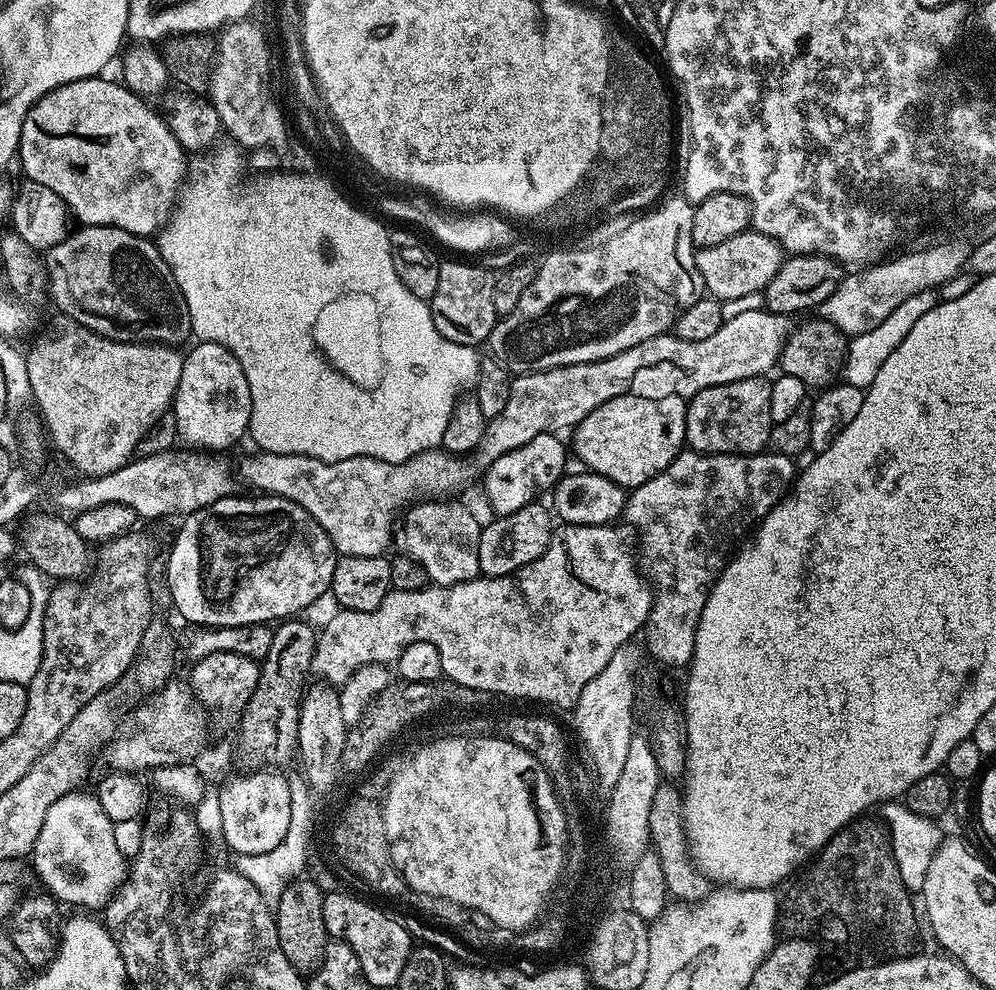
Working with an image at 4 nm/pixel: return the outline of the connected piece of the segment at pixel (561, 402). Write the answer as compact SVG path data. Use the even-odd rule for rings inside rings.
M748 308L744 312L736 312L729 315L725 319L724 324L720 330L715 331L710 338L703 339L702 341L684 341L680 340L675 334L665 334L662 336L655 336L646 342L642 342L638 346L634 346L630 350L626 350L622 354L614 354L605 360L598 362L586 362L585 364L575 364L574 366L562 366L561 368L551 368L545 372L526 372L517 375L511 381L509 398L507 399L506 406L503 407L502 412L497 417L489 419L484 425L484 433L476 447L471 452L463 456L455 452L446 452L443 450L433 450L430 452L423 452L414 458L410 458L401 464L391 464L390 462L382 462L378 458L366 458L359 456L358 458L346 458L342 462L322 462L318 458L310 458L309 456L299 456L298 454L274 454L273 452L257 451L256 456L248 456L244 460L242 472L246 479L253 484L255 491L260 494L271 494L274 496L281 496L290 502L294 502L298 506L302 506L302 510L306 510L314 518L314 522L318 522L318 526L322 526L322 530L326 530L326 534L330 538L332 547L336 549L340 556L383 556L389 550L388 543L392 540L392 527L397 527L398 517L409 506L419 504L425 500L442 500L445 498L455 497L456 492L460 492L472 479L479 477L481 474L488 471L488 467L494 463L498 458L502 458L502 454L510 454L510 450L518 450L518 446L526 446L526 442L530 442L530 438L538 438L538 434L546 434L547 432L553 434L563 433L563 428L567 430L575 429L577 424L582 422L582 418L586 418L586 414L590 414L590 410L594 410L598 406L602 406L602 402L610 402L610 398L615 396L641 396L642 398L666 398L667 396L682 396L691 398L698 390L706 390L715 384L725 384L726 382L738 382L742 378L754 378L755 376L764 376L773 367L777 367L780 353L782 352L785 340L789 337L790 333L790 320L786 316L775 316L773 312L761 310L759 308Z

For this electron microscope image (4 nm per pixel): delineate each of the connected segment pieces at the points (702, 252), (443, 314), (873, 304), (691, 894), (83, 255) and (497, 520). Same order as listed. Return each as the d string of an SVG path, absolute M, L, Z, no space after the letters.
M755 230L734 234L734 238L718 242L718 246L696 249L696 265L698 274L702 274L704 291L709 297L715 297L721 302L734 302L755 292L763 293L785 259L785 253L776 241Z
M452 258L438 267L438 290L434 290L430 307L434 326L450 342L480 346L487 341L497 322L494 310L495 275L476 264L463 264L463 259Z
M932 244L929 248L919 248L878 264L861 267L853 271L856 272L853 276L845 275L834 294L820 304L819 315L849 338L866 334L866 330L874 330L878 322L886 322L886 318L890 318L890 314L894 314L906 298L939 290L944 283L950 282L967 265L970 251L969 245L964 244Z
M661 782L654 790L650 806L650 844L661 859L669 897L680 902L703 900L710 891L710 881L699 868L692 863L688 837L684 834L684 794L675 783Z
M114 226L77 227L58 246L47 249L47 291L52 291L52 300L65 316L82 322L90 330L111 340L127 344L164 344L180 346L184 339L192 336L190 310L170 266L162 258L159 247L149 237L135 236Z
M540 502L522 506L522 510L514 510L505 516L492 518L480 530L478 542L478 562L481 573L485 576L511 576L522 566L534 562L548 549L548 543L554 531L554 516Z

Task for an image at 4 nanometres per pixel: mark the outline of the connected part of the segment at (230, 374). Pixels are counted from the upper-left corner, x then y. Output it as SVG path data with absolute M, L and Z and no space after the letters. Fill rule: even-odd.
M196 342L193 345L184 356L182 378L170 409L170 414L176 419L177 437L196 450L232 448L240 439L245 439L250 422L252 403L246 374L242 374L238 358L234 358L226 346L218 346L214 342Z

